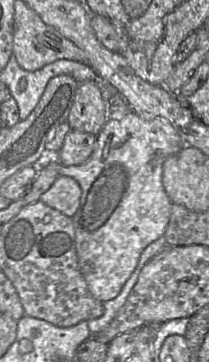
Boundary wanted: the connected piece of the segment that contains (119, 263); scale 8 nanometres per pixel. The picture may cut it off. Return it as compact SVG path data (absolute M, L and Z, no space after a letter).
M131 110L123 116L108 117L103 128L97 135L96 146L93 153L91 154L89 159L84 163L74 166L63 166L58 162L57 159L53 159L54 157L57 157L57 153L45 150L42 156L32 166L36 169L43 169L44 167L47 166L55 166L58 170L59 176L71 177L79 183L82 192L80 198L80 204L78 210L72 217L75 232L75 247L76 247L77 261L79 270L86 281L86 284L88 286L91 295L101 303L110 301L119 295L124 284L126 283L126 281L136 268L142 251L150 243L152 243L153 241L157 240L160 237L163 237L169 222L172 203L169 197L167 196L162 184L162 165L168 157L178 153L184 146L185 145L179 133L167 120L160 117L144 117Z

